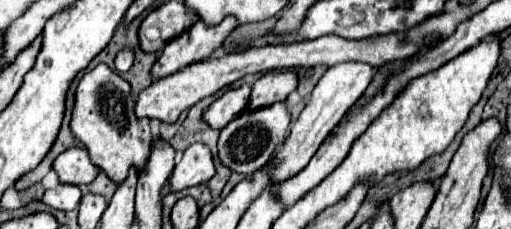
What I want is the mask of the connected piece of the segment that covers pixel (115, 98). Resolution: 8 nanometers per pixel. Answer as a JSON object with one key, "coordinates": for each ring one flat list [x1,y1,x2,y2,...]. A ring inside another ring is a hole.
{"coordinates":[[100,63,94,71,82,77,76,89,76,105,70,127,88,149,92,163,116,185,128,177,130,167,134,167,138,175,142,169,146,169,146,159,150,157,150,145,154,141,150,121,134,115,134,97,130,93,130,85,108,65]]}

